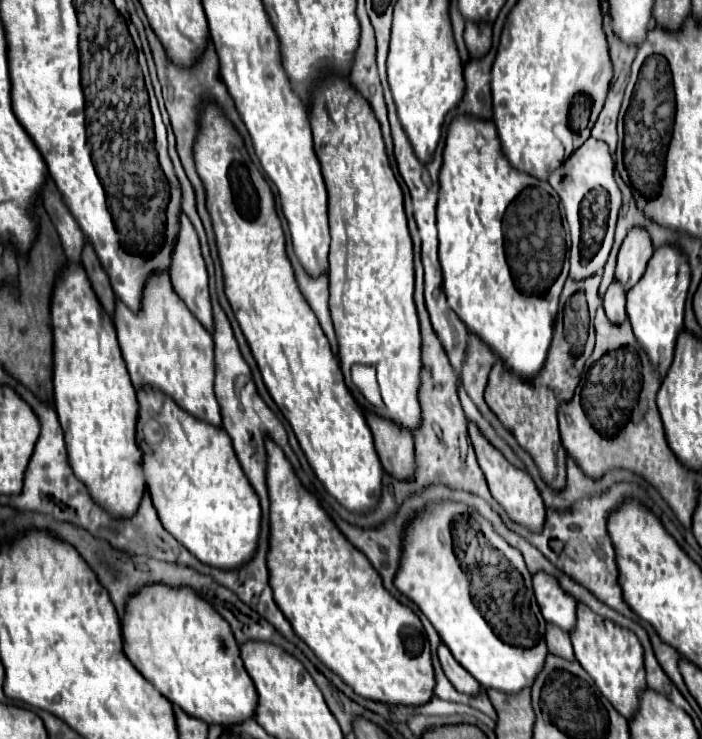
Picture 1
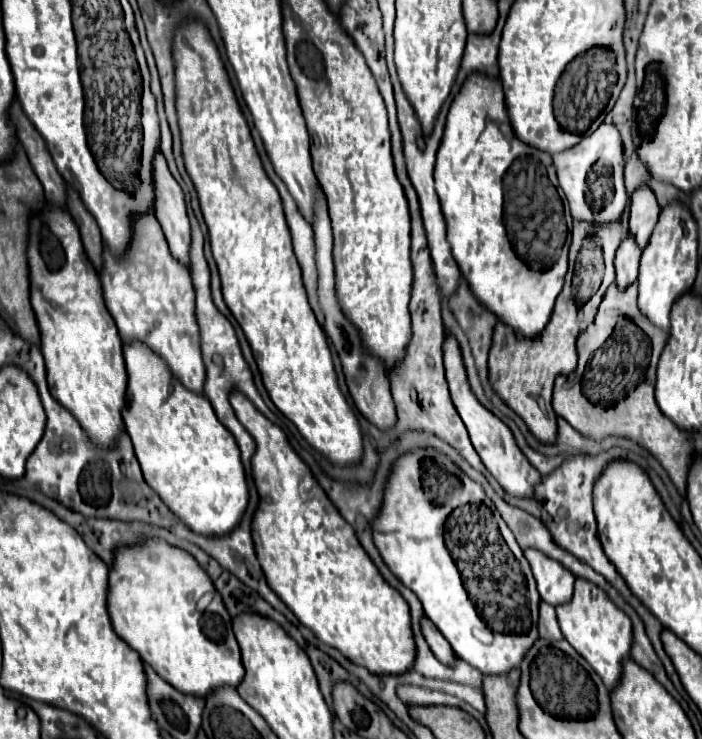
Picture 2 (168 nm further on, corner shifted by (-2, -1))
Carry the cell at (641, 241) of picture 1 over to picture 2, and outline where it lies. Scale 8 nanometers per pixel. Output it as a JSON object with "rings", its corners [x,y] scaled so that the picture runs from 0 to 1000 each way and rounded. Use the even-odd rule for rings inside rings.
{"rings":[[[913,254],[902,263],[899,271],[899,295],[896,295],[896,317],[905,322],[907,333],[916,338],[930,317],[930,309],[939,298],[939,279],[927,257]]]}

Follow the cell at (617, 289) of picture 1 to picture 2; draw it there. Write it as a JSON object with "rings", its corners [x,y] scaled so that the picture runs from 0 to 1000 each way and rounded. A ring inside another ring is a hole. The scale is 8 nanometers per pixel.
{"rings":[[[893,319],[876,346],[876,371],[879,371],[879,390],[890,392],[907,379],[907,365],[910,365],[910,349],[913,341],[899,319]]]}

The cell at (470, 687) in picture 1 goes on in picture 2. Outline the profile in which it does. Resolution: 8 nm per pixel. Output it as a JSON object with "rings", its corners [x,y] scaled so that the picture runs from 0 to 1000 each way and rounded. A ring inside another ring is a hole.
{"rings":[[[608,836],[600,839],[600,847],[603,847],[603,858],[605,858],[605,866],[611,871],[611,877],[617,880],[617,885],[623,888],[625,896],[631,896],[634,901],[642,901],[642,896],[648,896],[648,882],[645,877],[640,874],[640,869],[631,863],[631,858],[620,850],[620,844]]]}

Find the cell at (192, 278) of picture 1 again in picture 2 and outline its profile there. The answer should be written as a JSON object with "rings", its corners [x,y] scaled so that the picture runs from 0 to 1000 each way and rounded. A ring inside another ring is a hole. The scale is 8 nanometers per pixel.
{"rings":[[[232,208],[221,211],[221,292],[232,309],[244,344],[272,365],[272,303],[264,281],[264,265],[244,238]]]}

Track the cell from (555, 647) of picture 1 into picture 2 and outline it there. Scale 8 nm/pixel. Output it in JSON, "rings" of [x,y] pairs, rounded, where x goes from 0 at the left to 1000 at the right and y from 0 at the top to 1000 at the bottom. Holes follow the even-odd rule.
{"rings":[[[771,815],[771,831],[768,831],[768,861],[785,863],[785,866],[802,866],[802,858],[796,853],[791,823]]]}

